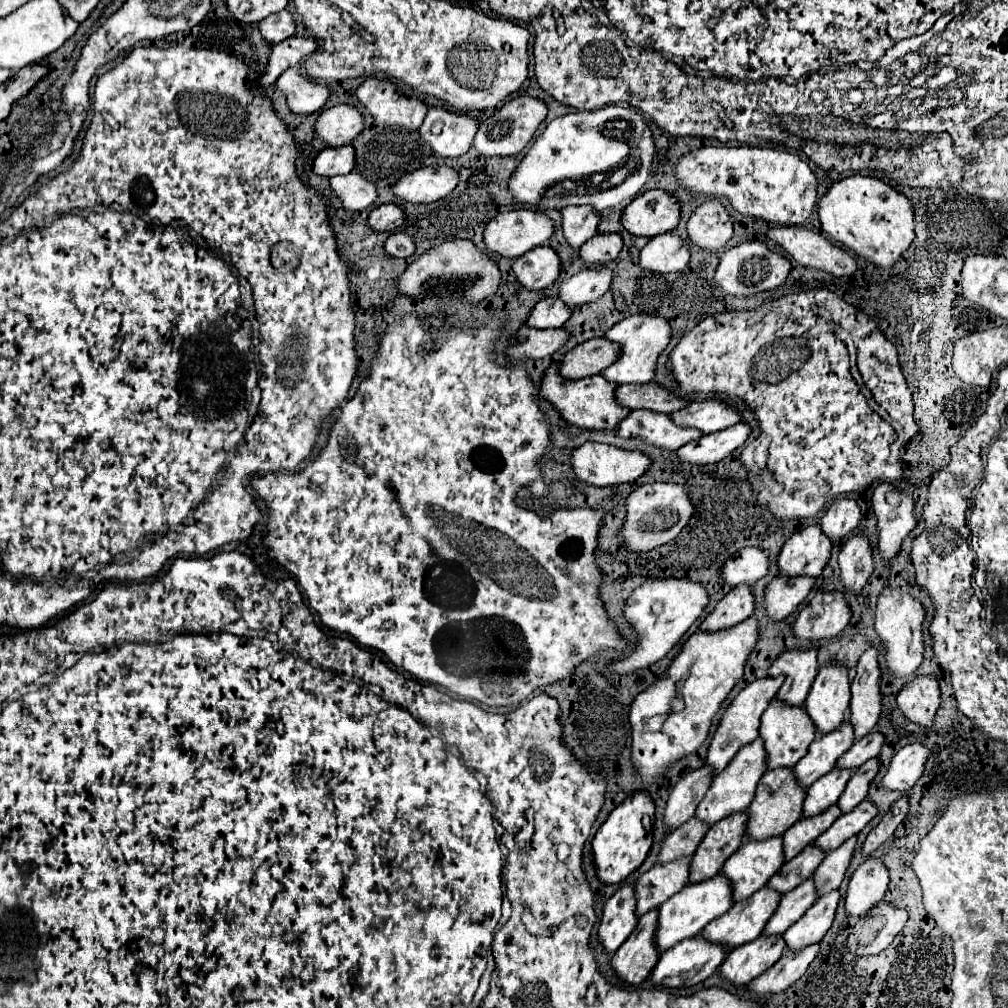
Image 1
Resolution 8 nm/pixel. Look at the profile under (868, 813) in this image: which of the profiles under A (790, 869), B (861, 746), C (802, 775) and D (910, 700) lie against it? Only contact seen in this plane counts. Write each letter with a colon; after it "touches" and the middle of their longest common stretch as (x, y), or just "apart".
A: touches (820, 847)
B: apart
C: apart
D: apart

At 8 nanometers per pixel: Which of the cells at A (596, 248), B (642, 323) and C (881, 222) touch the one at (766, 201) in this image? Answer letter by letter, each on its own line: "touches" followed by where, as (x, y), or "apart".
A: apart
B: apart
C: touches (815, 205)

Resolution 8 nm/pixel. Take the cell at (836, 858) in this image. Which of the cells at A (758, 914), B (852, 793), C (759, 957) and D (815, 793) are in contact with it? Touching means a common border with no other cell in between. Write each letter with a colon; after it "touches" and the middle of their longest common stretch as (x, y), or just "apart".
A: apart
B: apart
C: apart
D: apart

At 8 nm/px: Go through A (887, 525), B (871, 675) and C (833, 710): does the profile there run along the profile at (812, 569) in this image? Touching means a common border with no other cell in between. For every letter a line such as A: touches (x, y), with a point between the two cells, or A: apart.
A: apart
B: apart
C: apart

